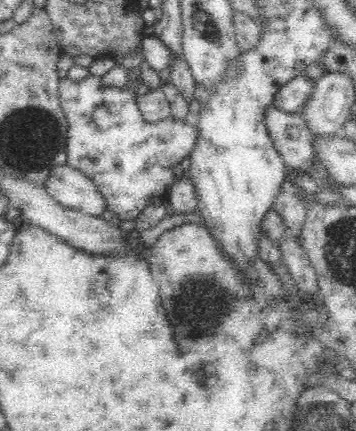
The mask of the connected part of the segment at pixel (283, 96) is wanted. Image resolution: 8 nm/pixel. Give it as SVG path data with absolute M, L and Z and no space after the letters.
M307 75L297 76L281 87L273 101L275 108L284 112L300 113L303 107L313 99L317 80Z

